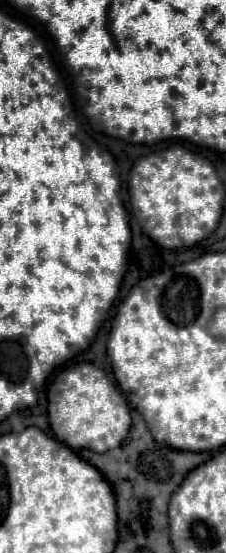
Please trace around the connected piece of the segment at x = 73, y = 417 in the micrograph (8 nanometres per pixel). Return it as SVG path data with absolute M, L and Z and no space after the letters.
M83 362L63 370L49 386L49 424L55 438L73 450L87 448L93 452L107 452L127 438L131 428L131 412L117 390L117 386L97 366Z

